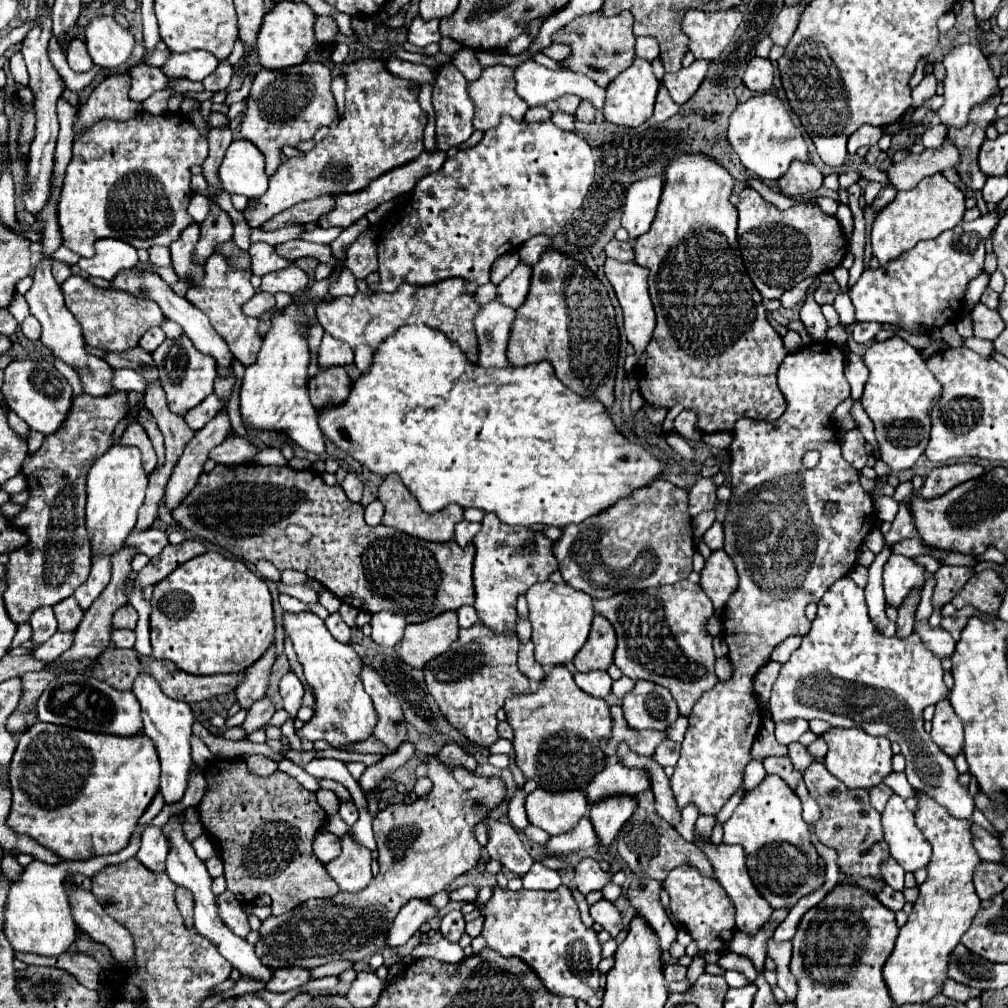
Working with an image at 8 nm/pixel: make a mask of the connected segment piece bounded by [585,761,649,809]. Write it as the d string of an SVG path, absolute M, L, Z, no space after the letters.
M615 761L607 763L603 773L595 777L595 781L585 789L587 807L591 809L599 801L615 795L635 795L649 789L647 775L639 773L639 769L627 769Z

